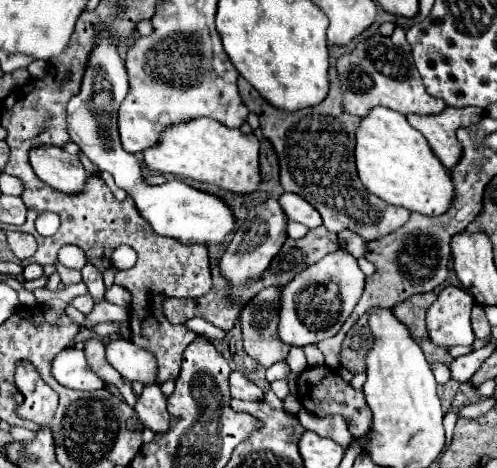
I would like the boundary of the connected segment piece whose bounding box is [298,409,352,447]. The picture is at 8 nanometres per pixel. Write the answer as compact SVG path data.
M300 409L298 421L300 421L301 425L304 425L306 430L314 431L321 437L334 439L342 447L348 447L348 443L352 441L352 435L348 433L346 421L340 415L334 415L334 417L318 417L310 413L310 411Z

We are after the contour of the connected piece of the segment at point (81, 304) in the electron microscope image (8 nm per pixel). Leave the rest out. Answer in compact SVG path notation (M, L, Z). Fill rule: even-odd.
M78 295L78 297L72 299L70 305L74 305L78 311L82 311L82 313L88 315L92 311L92 307L94 307L94 301L92 301L90 295Z

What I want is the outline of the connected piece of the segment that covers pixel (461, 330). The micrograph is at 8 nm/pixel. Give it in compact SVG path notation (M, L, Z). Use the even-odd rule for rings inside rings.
M446 285L438 299L426 313L428 337L438 347L472 345L474 333L470 329L470 309L474 305L472 295L460 287Z

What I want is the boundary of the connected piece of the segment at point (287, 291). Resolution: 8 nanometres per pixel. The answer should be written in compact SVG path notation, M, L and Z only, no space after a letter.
M346 249L328 253L318 263L306 267L302 273L296 275L296 279L292 279L282 289L280 325L278 325L280 339L294 347L306 347L310 343L316 345L318 341L336 335L344 325L344 321L348 319L348 315L352 313L352 309L356 307L364 291L364 281L366 277L358 267L358 261Z

